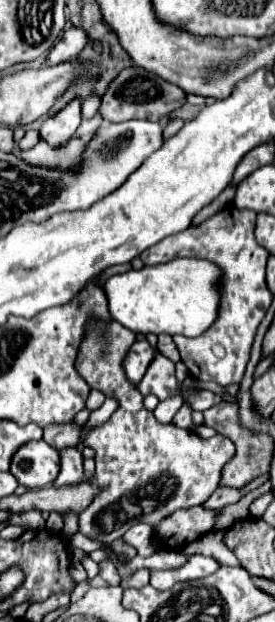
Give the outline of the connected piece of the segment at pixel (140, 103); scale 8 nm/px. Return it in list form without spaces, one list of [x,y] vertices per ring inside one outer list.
[[[128,67],[118,73],[118,77],[108,85],[106,93],[102,95],[100,103],[100,115],[106,121],[120,123],[120,121],[130,121],[130,119],[148,119],[148,121],[160,121],[168,117],[174,109],[182,107],[186,103],[186,93],[178,89],[176,85],[170,85],[168,81],[160,79],[158,75],[138,69],[138,67]]]

